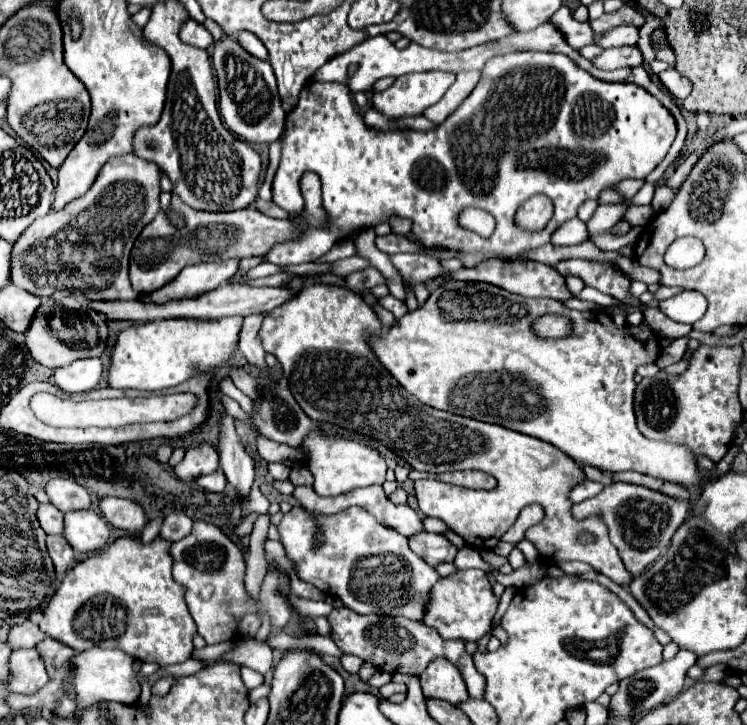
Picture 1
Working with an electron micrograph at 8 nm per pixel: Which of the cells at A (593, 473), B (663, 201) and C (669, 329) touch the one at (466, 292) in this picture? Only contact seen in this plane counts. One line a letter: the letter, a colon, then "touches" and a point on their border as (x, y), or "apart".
A: touches (596, 467)
B: apart
C: touches (653, 331)

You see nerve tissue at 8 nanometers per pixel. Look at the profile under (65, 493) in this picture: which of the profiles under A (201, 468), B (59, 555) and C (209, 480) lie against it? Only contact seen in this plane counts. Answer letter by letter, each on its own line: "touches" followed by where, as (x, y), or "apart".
A: apart
B: apart
C: apart

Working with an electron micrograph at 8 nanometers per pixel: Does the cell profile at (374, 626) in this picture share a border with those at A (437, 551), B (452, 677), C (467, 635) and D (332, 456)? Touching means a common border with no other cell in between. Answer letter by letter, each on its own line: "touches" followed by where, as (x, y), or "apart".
A: apart
B: touches (457, 667)
C: touches (440, 635)
D: apart

